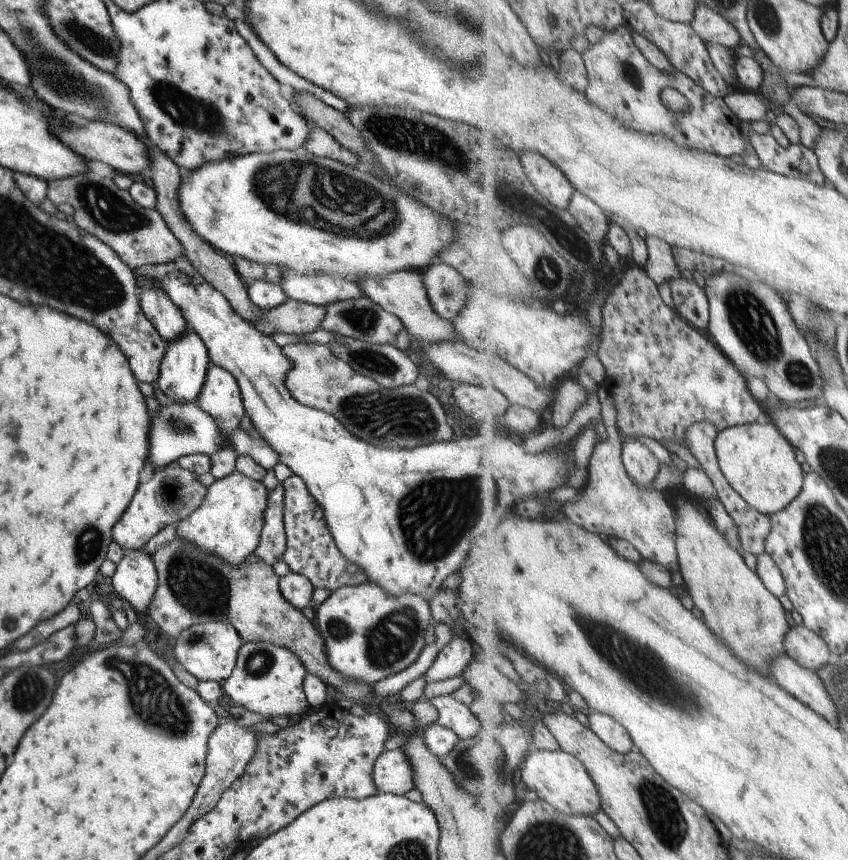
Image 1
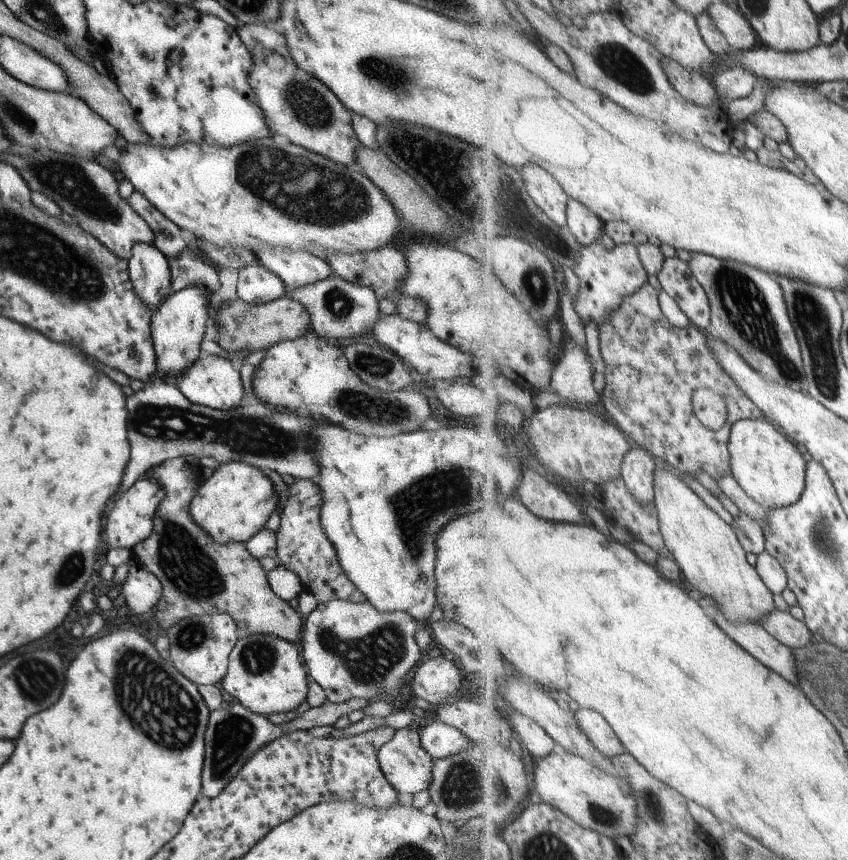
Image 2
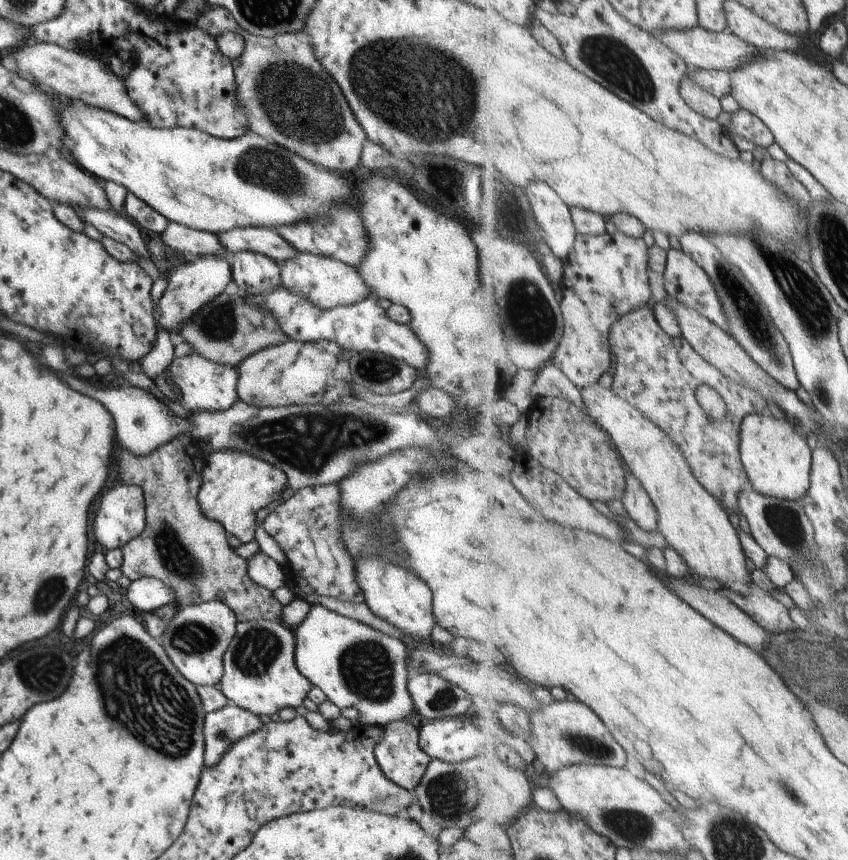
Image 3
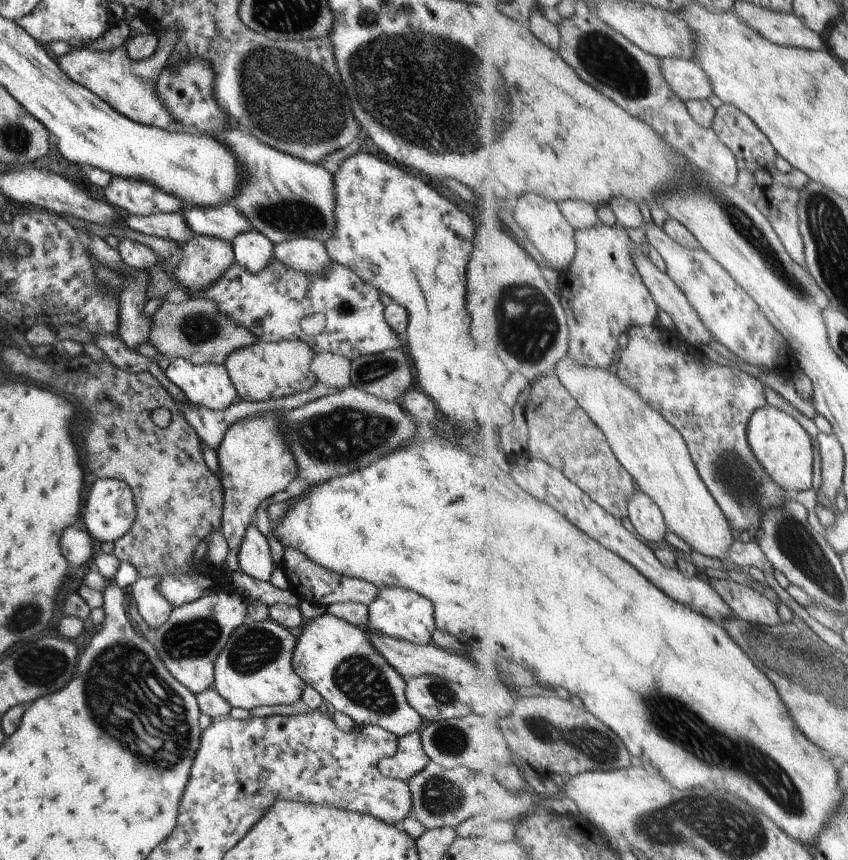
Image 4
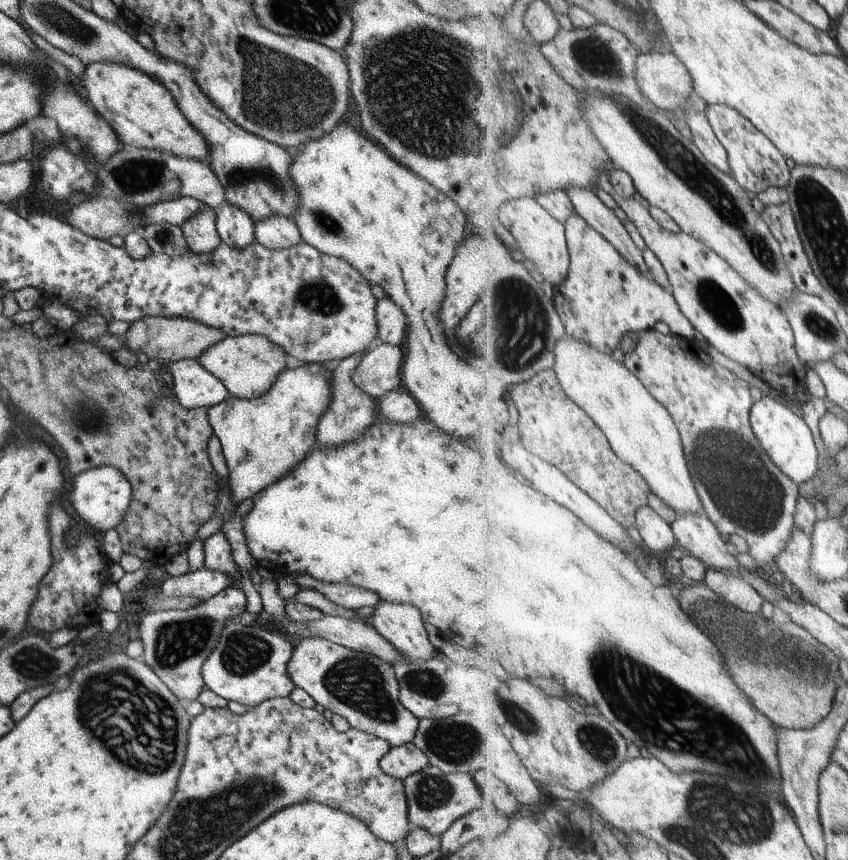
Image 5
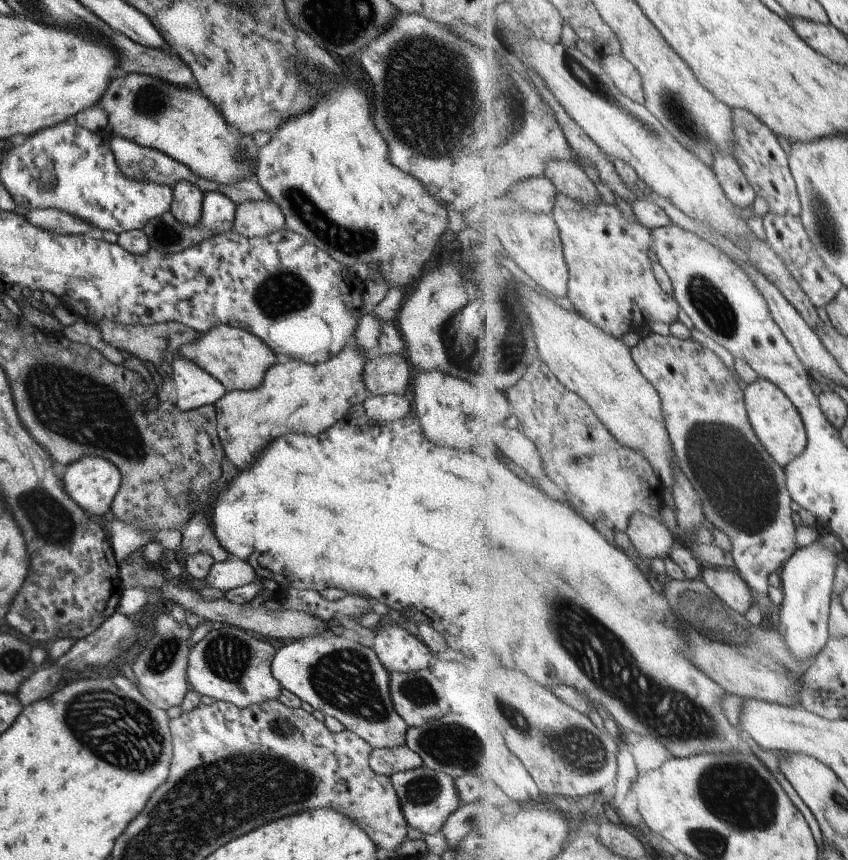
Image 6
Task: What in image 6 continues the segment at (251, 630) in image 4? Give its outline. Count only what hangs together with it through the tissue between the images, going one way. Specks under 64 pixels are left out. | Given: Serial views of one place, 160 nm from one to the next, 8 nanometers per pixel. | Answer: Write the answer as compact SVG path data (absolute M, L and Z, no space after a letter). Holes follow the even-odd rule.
M215 625L189 651L188 686L199 695L227 701L240 709L276 699L282 687L270 671L275 653L275 648L267 640L260 640L259 636L255 638L249 631L231 625Z

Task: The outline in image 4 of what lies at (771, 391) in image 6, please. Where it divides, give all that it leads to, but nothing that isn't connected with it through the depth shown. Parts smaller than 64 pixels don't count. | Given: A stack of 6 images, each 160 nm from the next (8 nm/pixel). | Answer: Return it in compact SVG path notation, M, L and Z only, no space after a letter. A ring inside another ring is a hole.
M767 404L751 415L748 437L751 448L763 468L787 494L794 495L816 487L817 459L813 456L813 442L809 432L797 422L797 418Z

